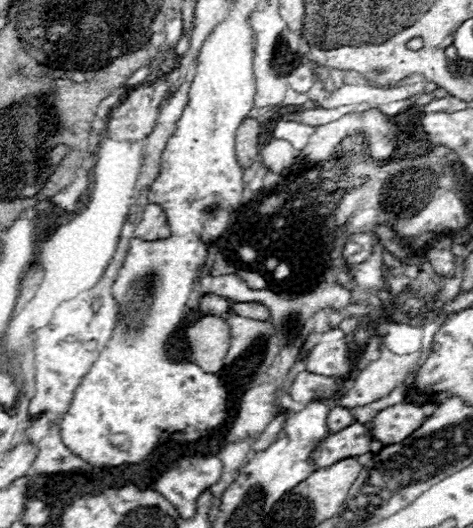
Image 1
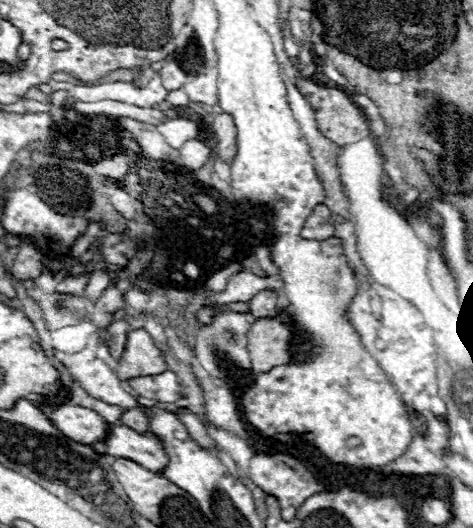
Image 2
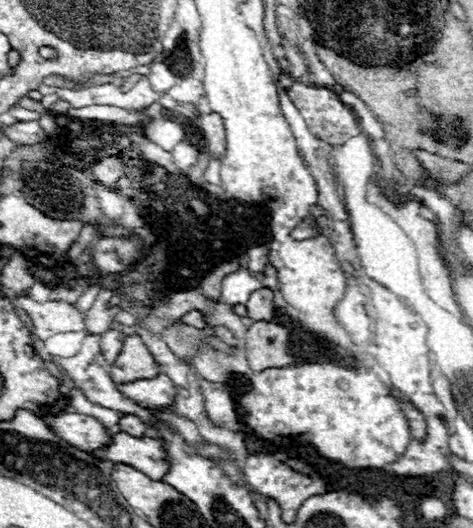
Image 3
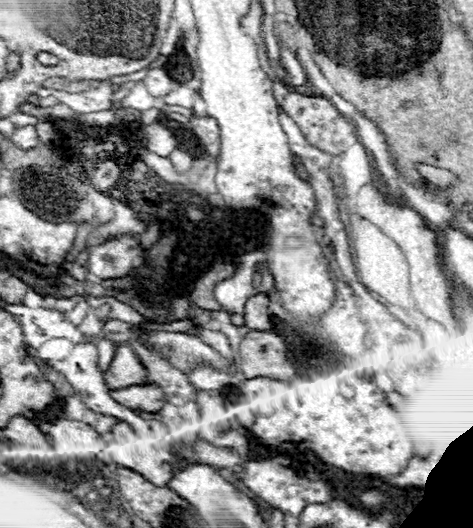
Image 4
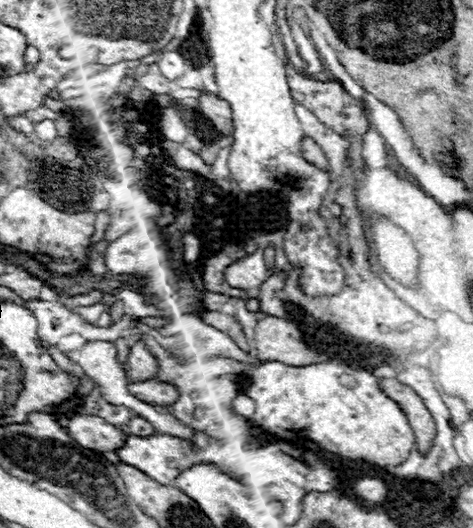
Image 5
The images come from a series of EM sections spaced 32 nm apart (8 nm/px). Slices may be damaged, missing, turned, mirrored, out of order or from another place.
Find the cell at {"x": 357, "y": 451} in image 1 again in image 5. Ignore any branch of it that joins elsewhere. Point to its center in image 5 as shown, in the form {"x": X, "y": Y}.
{"x": 280, "y": 471}

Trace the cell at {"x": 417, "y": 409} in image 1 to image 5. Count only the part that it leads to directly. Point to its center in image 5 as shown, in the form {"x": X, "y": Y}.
{"x": 90, "y": 432}

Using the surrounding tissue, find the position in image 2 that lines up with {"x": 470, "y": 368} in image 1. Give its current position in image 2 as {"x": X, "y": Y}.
{"x": 2, "y": 368}

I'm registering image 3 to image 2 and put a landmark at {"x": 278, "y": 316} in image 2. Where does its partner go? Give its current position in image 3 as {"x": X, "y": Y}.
{"x": 272, "y": 317}

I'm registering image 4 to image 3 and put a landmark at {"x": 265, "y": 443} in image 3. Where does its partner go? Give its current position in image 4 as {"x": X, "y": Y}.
{"x": 267, "y": 450}

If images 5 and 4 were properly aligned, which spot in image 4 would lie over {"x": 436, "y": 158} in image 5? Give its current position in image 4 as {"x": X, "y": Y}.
{"x": 423, "y": 172}

